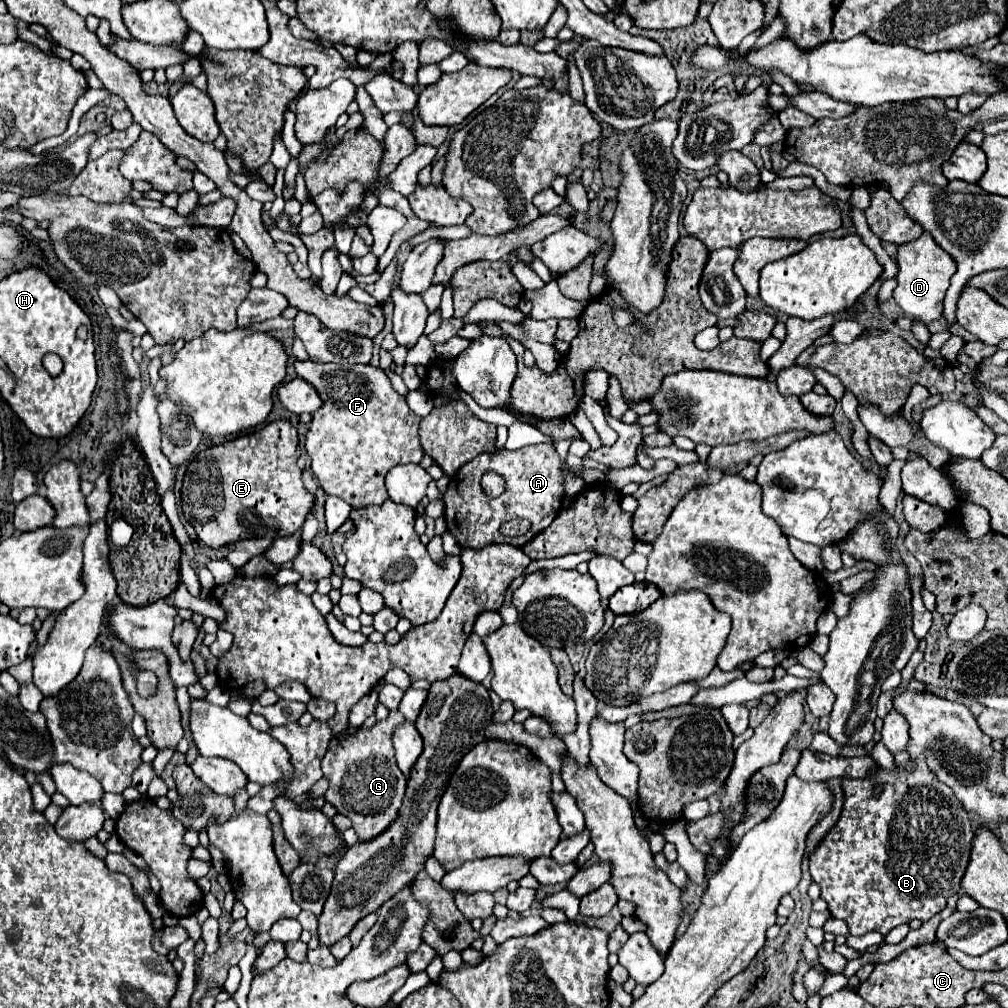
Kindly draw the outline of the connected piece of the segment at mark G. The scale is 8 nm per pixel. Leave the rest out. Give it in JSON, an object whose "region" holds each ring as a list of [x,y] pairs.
{"region":[[[391,711],[385,721],[377,721],[371,729],[351,727],[343,735],[335,735],[321,761],[323,775],[331,781],[325,799],[335,805],[341,815],[353,821],[359,841],[379,837],[399,815],[407,781],[395,763],[393,731],[405,723],[399,711]]]}

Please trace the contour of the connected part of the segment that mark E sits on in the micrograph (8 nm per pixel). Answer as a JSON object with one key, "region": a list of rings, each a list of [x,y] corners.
{"region":[[[271,421],[255,433],[201,451],[187,467],[181,487],[181,511],[193,525],[197,537],[213,549],[251,537],[265,537],[269,531],[289,537],[303,527],[315,501],[315,497],[305,489],[301,475],[303,473],[297,467],[297,429],[289,421]]]}

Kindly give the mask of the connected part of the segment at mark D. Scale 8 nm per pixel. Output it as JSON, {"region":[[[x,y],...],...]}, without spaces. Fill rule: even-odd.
{"region":[[[923,233],[917,241],[899,247],[899,277],[893,291],[895,303],[915,321],[929,325],[943,317],[943,297],[949,287],[949,279],[955,273],[955,261],[945,253],[929,233]]]}

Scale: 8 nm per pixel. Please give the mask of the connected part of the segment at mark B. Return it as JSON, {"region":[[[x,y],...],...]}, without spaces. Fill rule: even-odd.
{"region":[[[921,759],[915,761],[913,773],[905,773],[903,767],[899,767],[899,773],[891,773],[887,769],[881,769],[881,773],[877,773],[877,777],[843,779],[843,791],[845,791],[845,807],[843,807],[839,823],[829,831],[829,835],[821,841],[821,845],[809,857],[811,877],[821,887],[821,899],[827,901],[831,915],[837,919],[843,919],[849,925],[851,935],[865,935],[867,931],[881,931],[883,935],[887,935],[893,927],[897,927],[901,923],[909,923],[913,919],[929,921],[935,913],[945,909],[947,899],[959,891],[959,883],[961,883],[961,877],[965,873],[965,867],[969,861],[969,851],[971,851],[971,841],[973,841],[971,817],[969,817],[969,813],[965,813],[965,807],[957,801],[957,797],[953,797],[953,791],[947,785],[943,785],[941,781],[937,781],[937,777],[933,777],[929,767]],[[873,785],[881,785],[883,793],[875,795]]]}

